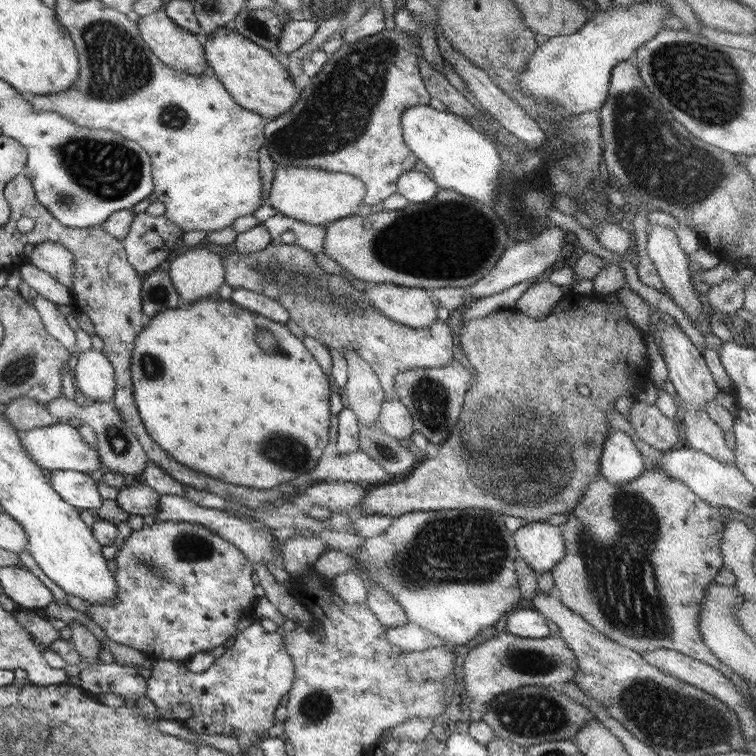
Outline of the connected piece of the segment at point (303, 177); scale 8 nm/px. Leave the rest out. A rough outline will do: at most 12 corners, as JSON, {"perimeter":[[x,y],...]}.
{"perimeter":[[276,167],[268,200],[311,225],[354,215],[366,186],[351,174]]}

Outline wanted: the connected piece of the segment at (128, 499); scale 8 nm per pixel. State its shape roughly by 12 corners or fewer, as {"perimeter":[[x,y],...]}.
{"perimeter":[[128,483],[118,505],[129,515],[159,514],[160,495],[148,485]]}

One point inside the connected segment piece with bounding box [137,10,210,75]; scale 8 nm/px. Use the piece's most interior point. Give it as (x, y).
(174, 46)

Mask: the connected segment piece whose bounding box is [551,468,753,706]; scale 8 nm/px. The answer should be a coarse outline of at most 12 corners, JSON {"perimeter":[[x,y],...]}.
{"perimeter":[[660,469],[598,472],[554,594],[636,652],[704,644],[725,518]]}

